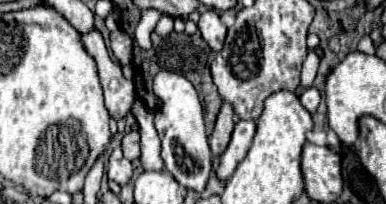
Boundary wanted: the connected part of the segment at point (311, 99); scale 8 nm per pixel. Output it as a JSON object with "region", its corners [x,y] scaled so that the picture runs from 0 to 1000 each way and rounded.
{"region":[[[795,431],[795,441],[780,461],[780,510],[785,510],[806,559],[821,539],[826,490],[832,490],[832,471],[826,471],[826,441],[821,441],[821,431]]]}

